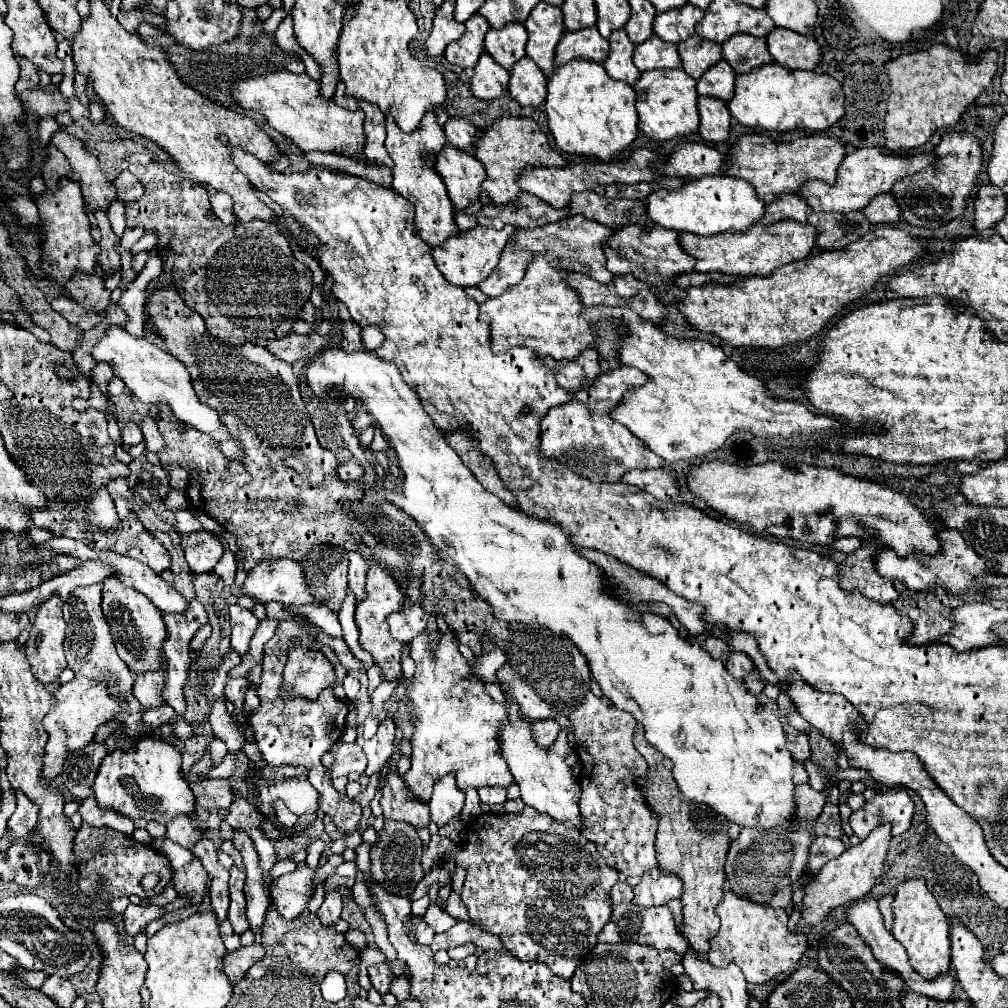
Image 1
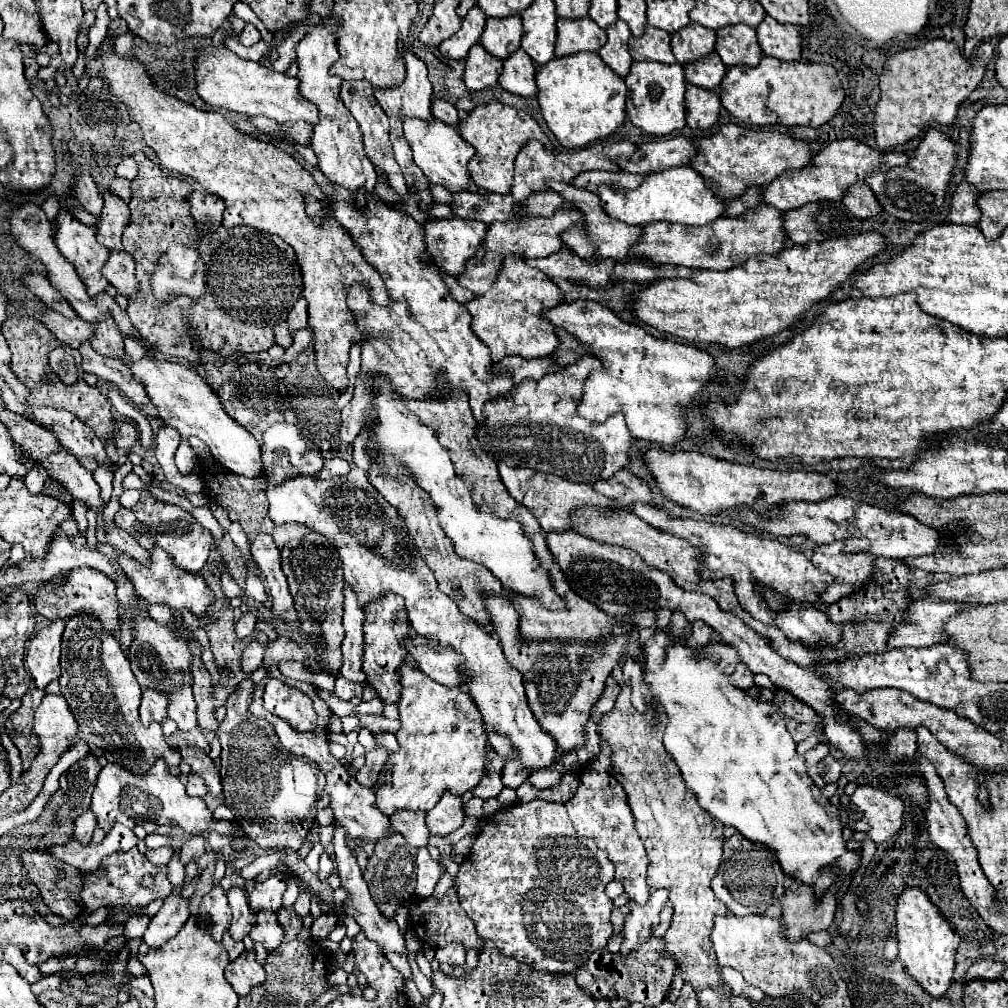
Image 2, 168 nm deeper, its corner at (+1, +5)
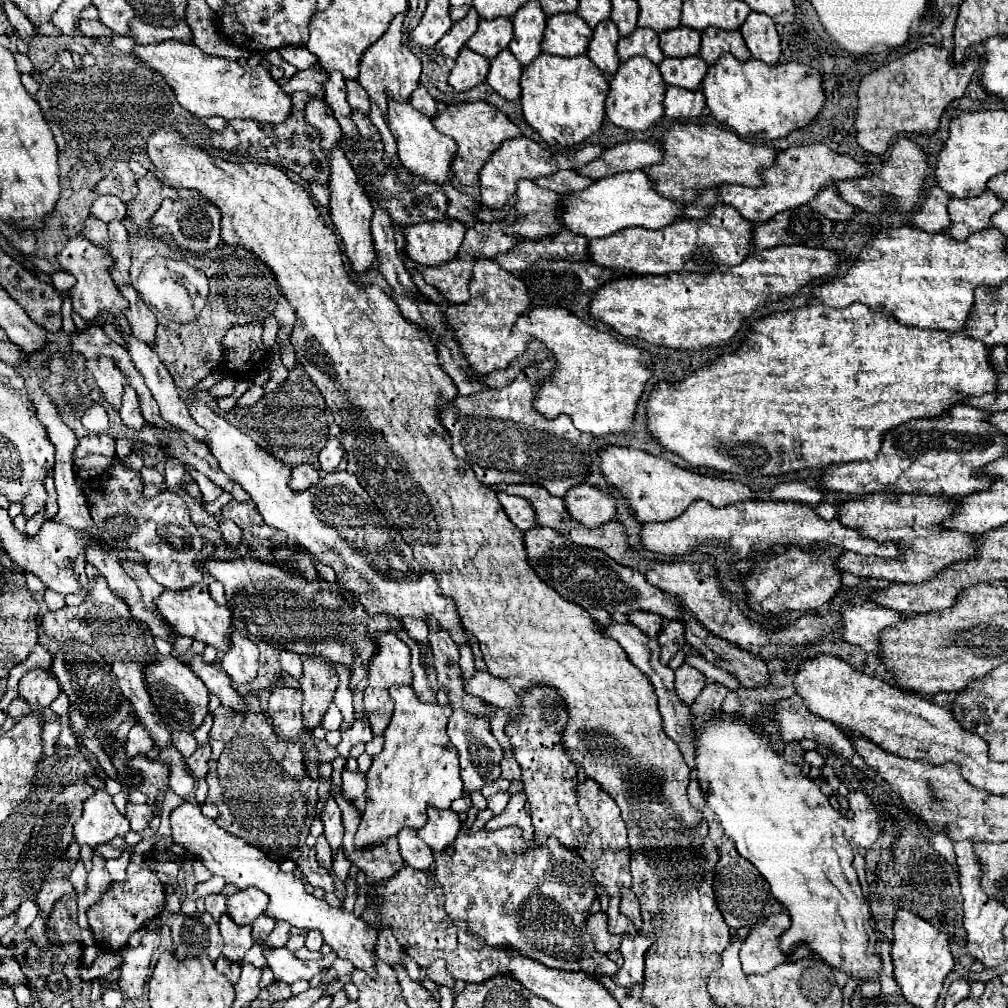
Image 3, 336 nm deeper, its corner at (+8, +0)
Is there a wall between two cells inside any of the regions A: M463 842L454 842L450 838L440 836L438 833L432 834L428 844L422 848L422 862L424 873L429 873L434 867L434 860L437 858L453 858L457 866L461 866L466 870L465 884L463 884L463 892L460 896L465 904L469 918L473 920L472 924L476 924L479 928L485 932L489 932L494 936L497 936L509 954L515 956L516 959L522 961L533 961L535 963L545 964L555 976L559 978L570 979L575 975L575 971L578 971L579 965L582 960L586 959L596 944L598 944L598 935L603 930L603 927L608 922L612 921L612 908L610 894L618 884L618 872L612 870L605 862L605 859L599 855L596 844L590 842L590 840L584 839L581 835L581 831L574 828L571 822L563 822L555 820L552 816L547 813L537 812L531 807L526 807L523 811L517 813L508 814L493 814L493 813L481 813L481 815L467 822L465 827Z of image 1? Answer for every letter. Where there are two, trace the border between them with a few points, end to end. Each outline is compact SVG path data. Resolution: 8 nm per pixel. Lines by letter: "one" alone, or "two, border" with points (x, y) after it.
A: one

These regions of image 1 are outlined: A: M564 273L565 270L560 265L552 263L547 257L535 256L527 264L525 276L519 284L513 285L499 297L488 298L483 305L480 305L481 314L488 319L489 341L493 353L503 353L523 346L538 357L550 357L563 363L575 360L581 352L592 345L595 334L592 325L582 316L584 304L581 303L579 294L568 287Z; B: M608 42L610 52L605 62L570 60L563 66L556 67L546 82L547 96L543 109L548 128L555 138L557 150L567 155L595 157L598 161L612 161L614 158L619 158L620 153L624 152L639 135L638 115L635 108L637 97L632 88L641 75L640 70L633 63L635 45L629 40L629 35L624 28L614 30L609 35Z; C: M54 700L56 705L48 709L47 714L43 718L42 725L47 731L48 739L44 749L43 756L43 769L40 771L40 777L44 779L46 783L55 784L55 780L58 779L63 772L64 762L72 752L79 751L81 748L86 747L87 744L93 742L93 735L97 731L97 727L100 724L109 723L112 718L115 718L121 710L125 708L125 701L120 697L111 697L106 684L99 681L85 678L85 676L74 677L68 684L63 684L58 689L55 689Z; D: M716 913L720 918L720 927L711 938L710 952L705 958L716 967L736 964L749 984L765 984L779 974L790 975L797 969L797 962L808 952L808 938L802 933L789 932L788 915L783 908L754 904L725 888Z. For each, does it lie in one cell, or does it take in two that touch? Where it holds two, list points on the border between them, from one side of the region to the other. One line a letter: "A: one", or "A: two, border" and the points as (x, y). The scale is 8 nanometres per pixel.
A: one
B: two, border (602, 63), (609, 76), (625, 81), (631, 87)
C: one
D: one

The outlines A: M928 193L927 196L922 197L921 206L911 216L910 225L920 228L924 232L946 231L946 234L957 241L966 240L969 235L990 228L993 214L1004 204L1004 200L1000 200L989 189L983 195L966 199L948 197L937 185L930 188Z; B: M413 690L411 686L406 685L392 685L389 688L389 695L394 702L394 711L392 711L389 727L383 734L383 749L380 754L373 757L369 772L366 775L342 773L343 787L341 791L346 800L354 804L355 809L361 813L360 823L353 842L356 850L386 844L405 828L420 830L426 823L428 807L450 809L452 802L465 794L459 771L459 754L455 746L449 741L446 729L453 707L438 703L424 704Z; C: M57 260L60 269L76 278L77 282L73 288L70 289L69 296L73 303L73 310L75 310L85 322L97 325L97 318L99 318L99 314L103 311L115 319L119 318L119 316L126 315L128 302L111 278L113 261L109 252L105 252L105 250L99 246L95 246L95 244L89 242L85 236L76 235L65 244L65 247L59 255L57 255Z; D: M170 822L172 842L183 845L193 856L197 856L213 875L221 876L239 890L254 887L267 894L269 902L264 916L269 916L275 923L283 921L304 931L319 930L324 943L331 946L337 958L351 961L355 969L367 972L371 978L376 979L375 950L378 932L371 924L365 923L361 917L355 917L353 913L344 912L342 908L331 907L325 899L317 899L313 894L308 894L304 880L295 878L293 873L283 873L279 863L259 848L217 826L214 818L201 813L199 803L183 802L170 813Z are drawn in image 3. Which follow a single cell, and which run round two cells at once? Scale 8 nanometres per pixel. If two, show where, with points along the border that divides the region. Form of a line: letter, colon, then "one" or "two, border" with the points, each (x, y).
A: two, border (950, 197), (946, 204), (949, 219), (946, 230)
B: two, border (365, 775), (365, 804), (361, 813)
C: one
D: one

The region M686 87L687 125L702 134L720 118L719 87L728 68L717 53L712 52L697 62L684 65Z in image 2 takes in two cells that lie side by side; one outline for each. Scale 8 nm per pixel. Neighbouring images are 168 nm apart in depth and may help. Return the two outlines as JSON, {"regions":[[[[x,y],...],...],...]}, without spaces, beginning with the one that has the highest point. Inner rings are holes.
{"regions":[[[[712,52],[697,62],[684,65],[687,83],[703,89],[719,90],[728,68],[717,53]]],[[[687,83],[687,125],[692,131],[702,134],[712,128],[720,118],[721,99],[719,90],[703,89]]]]}

